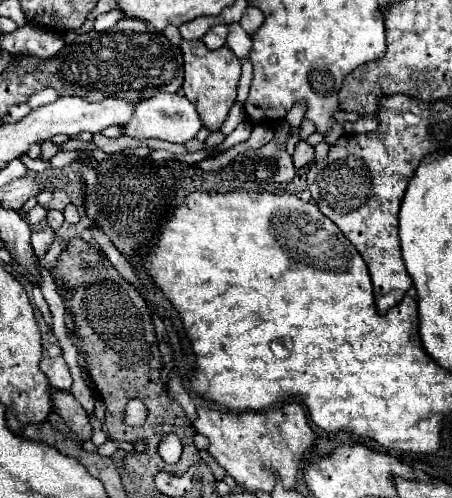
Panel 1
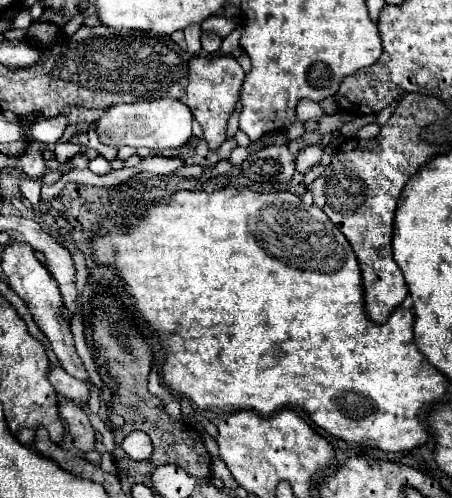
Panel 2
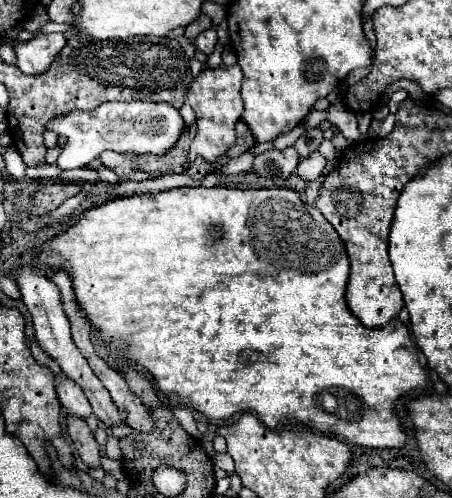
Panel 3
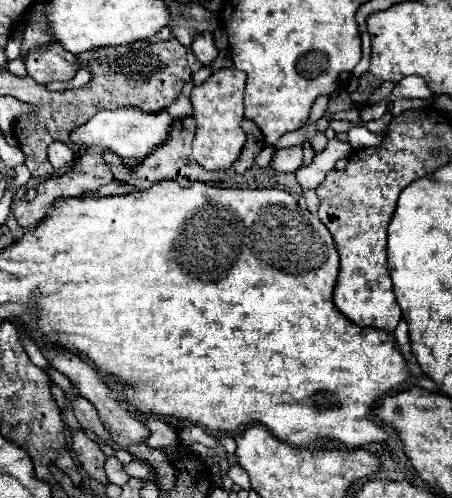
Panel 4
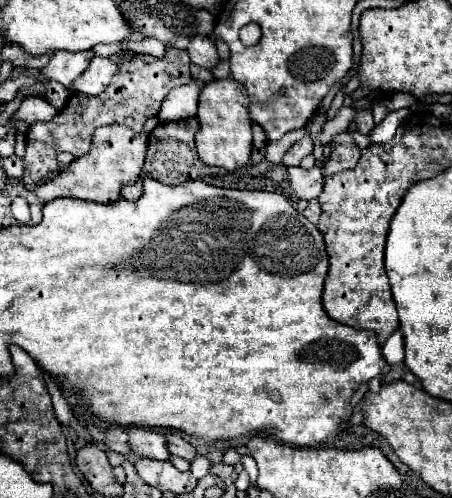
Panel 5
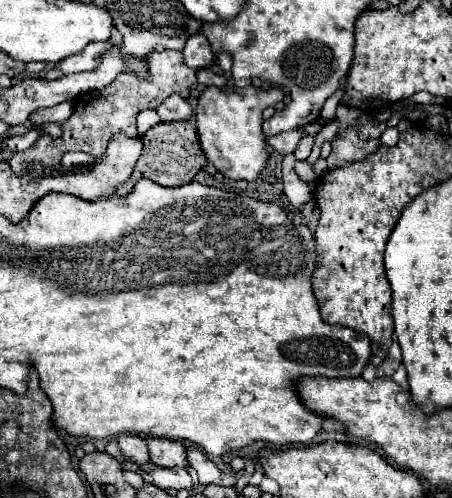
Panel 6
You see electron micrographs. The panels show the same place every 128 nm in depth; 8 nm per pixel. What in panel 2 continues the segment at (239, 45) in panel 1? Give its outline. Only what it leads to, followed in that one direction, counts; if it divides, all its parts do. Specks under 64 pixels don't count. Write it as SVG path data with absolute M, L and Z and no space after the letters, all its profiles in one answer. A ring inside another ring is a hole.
M210 16L210 18L206 18L202 24L200 24L200 28L202 30L210 30L210 32L216 32L218 36L228 36L232 30L234 30L234 22L230 20L230 18L224 18L224 16Z

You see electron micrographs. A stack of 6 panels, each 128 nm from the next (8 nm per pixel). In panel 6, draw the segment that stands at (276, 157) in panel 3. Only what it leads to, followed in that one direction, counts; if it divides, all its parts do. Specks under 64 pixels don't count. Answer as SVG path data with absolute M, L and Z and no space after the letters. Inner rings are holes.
M302 136L302 140L298 142L298 148L296 148L296 158L298 160L306 160L312 152L312 146L314 146L314 136Z

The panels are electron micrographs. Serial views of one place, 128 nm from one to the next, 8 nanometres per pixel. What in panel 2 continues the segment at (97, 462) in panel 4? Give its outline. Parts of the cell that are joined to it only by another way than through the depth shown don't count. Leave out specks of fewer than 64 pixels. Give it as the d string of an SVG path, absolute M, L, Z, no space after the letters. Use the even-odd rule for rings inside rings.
M60 398L58 412L60 412L60 418L66 420L76 448L82 452L92 452L96 440L94 440L94 428L90 424L86 412L78 404L74 404L72 400L66 400L66 398Z

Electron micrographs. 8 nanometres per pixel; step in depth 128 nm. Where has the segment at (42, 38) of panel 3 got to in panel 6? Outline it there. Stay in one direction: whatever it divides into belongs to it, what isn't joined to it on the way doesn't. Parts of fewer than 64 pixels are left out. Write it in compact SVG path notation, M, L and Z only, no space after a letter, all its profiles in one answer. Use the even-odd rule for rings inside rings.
M114 28L110 40L106 40L106 42L96 42L96 44L88 44L88 46L84 48L84 52L78 52L76 56L68 56L66 60L62 60L62 62L58 64L58 68L60 68L64 74L96 70L98 64L100 64L100 56L104 56L104 52L108 52L110 48L120 46L122 42L122 34Z

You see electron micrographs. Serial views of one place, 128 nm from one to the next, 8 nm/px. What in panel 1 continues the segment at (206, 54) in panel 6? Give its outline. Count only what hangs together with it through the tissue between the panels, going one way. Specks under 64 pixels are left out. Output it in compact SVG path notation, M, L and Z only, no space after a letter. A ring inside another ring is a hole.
M218 24L218 26L212 26L206 34L204 34L204 38L202 38L202 42L210 48L210 50L216 50L216 48L222 48L224 44L226 44L226 32L228 32L228 26L224 26L224 24Z

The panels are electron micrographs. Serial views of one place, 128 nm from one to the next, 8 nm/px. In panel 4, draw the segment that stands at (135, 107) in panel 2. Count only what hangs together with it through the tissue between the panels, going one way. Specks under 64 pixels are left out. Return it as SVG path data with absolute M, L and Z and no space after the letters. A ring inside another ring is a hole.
M138 108L100 110L84 126L72 130L70 140L76 146L80 146L80 150L86 150L90 146L104 146L122 158L140 158L142 160L168 138L170 124L172 124L172 116L166 110L156 112L156 114L144 114Z

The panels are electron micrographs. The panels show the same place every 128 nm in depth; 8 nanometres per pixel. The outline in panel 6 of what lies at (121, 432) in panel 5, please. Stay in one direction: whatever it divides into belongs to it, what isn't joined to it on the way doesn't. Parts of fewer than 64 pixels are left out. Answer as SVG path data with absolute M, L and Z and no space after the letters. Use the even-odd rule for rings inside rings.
M124 434L124 436L118 438L118 444L120 444L124 456L126 456L130 462L134 462L134 464L138 464L138 466L146 466L146 464L150 464L148 446L146 446L144 438L140 438L140 436L132 436L132 434Z

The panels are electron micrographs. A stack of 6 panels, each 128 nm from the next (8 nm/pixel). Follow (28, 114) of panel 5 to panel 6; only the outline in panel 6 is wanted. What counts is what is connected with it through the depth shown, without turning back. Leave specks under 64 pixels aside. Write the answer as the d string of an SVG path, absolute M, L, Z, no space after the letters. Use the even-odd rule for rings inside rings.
M66 100L64 104L58 104L58 106L52 106L52 108L42 108L42 110L36 110L32 112L32 122L36 126L44 124L44 122L58 122L62 124L64 120L68 120L74 112L74 106L72 106L72 100Z

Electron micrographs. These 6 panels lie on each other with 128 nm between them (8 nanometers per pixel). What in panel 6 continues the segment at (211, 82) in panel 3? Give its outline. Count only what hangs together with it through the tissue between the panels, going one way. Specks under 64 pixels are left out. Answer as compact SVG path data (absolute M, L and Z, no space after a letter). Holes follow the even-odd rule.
M210 86L200 94L196 106L196 130L200 138L200 146L204 156L216 170L220 170L226 178L232 180L256 180L260 172L266 168L268 152L266 138L262 134L262 112L268 106L276 106L284 98L280 88L256 88L248 86L226 86L216 88Z

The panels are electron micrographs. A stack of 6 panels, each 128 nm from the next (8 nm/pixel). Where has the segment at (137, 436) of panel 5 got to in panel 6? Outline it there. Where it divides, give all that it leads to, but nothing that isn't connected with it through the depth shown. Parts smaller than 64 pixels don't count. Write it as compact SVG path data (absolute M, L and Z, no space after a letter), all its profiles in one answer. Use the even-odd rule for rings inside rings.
M146 438L148 450L152 464L160 468L174 468L174 466L188 466L186 458L186 446L176 440L166 440L166 438Z

